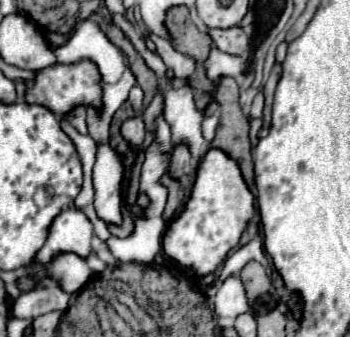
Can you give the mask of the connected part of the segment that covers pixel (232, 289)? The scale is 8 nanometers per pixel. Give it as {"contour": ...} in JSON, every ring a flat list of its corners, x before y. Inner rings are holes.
{"contour":[[230,275,214,297,214,313,222,319,236,319,246,311,250,311,250,305,244,283,238,275]]}

